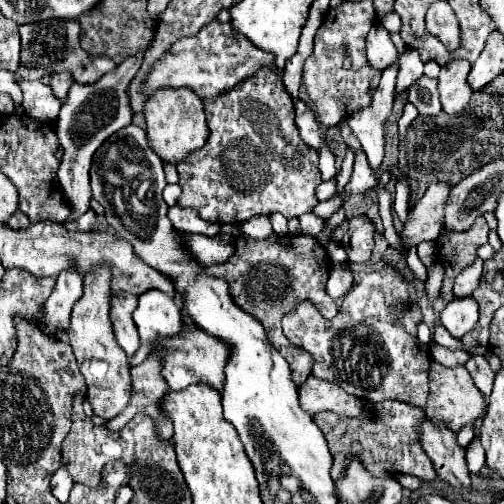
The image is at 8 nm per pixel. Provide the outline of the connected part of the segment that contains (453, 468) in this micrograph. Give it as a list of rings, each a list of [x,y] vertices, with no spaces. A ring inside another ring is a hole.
[[[424,417],[420,439],[420,445],[424,445],[424,453],[432,459],[438,477],[454,485],[460,493],[468,493],[470,471],[466,467],[466,449],[458,445],[456,433],[446,429],[442,421],[428,421],[428,417]]]

